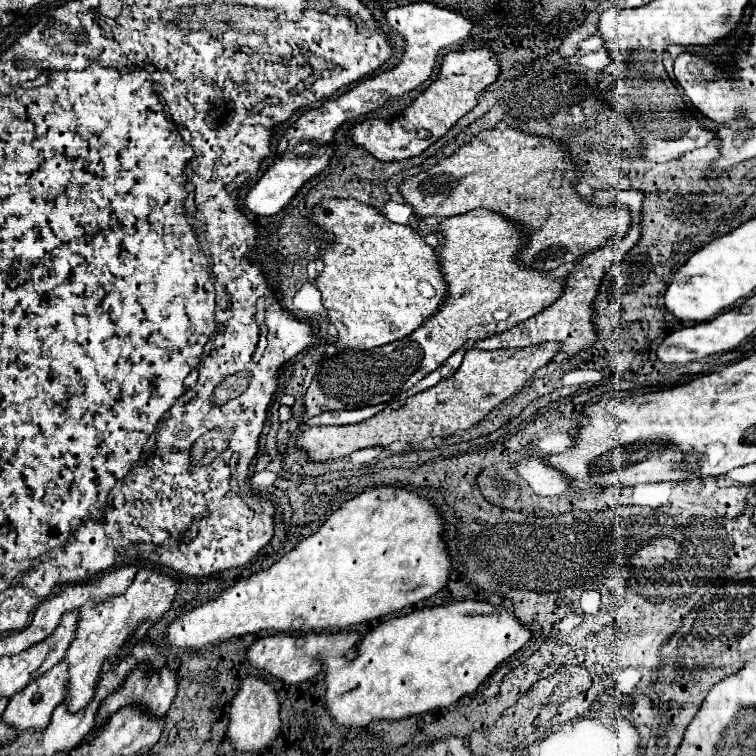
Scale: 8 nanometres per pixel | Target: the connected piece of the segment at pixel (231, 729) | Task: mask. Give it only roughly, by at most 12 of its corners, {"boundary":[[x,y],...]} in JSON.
{"boundary":[[242,680],[226,738],[236,752],[266,750],[280,732],[276,690]]}

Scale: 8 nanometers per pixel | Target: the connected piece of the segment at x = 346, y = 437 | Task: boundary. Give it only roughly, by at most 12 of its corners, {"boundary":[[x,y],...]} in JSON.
{"boundary":[[558,344],[468,350],[398,410],[306,428],[326,462],[468,430],[546,366]]}

